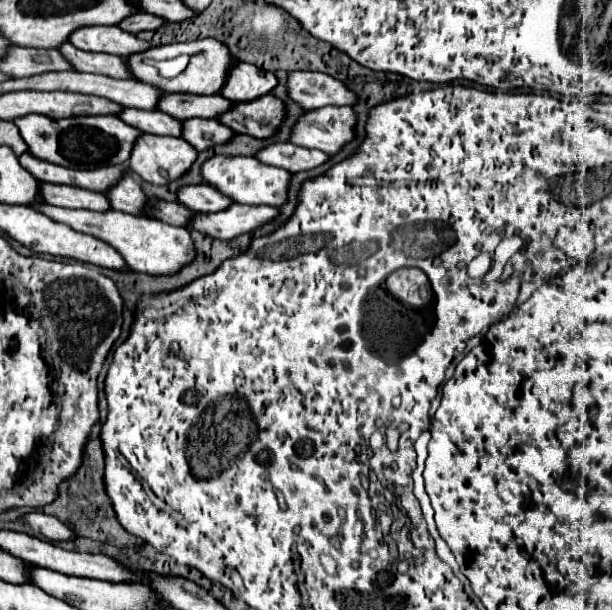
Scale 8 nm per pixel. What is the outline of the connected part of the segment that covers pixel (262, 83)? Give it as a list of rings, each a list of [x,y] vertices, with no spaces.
[[[236,62],[228,72],[220,94],[232,102],[244,102],[268,94],[276,84],[278,80],[272,72],[264,72],[246,62]]]

